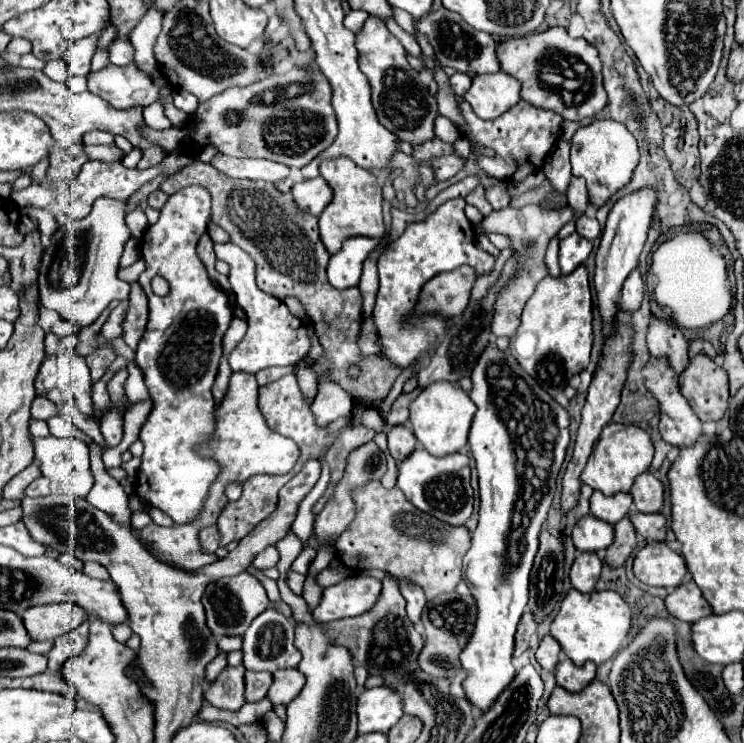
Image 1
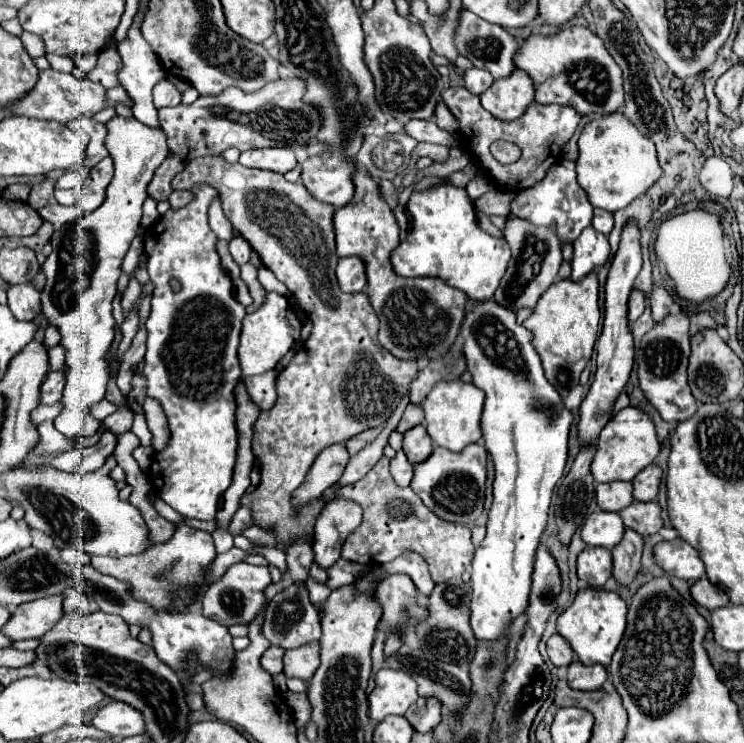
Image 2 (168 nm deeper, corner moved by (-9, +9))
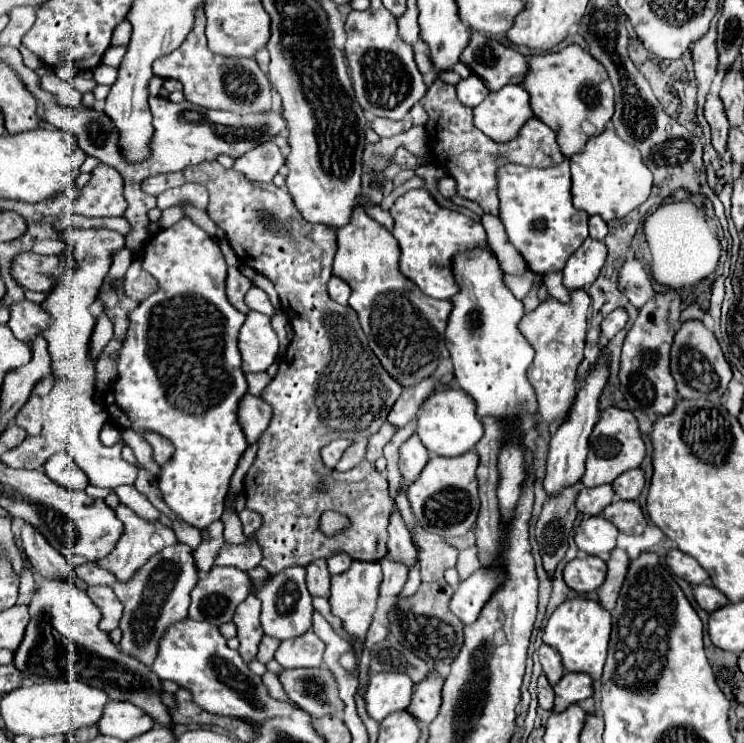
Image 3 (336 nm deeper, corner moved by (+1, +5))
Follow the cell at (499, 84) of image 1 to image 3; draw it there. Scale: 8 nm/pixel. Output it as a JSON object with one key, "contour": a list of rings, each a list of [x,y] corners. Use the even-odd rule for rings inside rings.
{"contour":[[[519,85],[503,87],[501,91],[491,91],[485,101],[475,109],[475,125],[493,141],[509,141],[523,123],[533,117],[529,107],[529,93]]]}

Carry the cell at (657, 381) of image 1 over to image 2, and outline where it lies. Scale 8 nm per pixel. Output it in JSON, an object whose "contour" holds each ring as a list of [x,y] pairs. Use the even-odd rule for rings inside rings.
{"contour":[[[679,311],[667,315],[663,323],[655,323],[647,335],[641,339],[641,347],[637,351],[637,375],[639,387],[645,399],[665,415],[677,415],[677,419],[689,419],[697,411],[697,401],[687,385],[687,357],[689,357],[689,317]]]}

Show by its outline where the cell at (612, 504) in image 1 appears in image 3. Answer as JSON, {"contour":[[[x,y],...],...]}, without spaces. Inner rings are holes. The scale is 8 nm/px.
{"contour":[[[599,485],[599,487],[595,487],[595,489],[583,487],[583,489],[579,491],[579,495],[577,495],[577,509],[579,509],[583,515],[587,515],[587,517],[591,517],[591,515],[601,515],[603,509],[605,509],[609,503],[613,503],[613,499],[615,499],[615,491],[613,491],[611,485]]]}

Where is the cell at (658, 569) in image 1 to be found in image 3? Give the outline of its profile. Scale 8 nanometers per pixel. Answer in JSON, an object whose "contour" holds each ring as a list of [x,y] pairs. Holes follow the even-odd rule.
{"contour":[[[669,549],[667,557],[665,557],[667,567],[673,571],[673,575],[685,579],[691,585],[699,585],[707,581],[707,573],[703,571],[703,567],[689,555],[685,555],[679,549]]]}

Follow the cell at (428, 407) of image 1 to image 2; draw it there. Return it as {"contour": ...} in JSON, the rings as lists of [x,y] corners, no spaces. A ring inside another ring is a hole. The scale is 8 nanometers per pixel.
{"contour":[[[459,379],[437,383],[423,401],[425,427],[431,441],[437,447],[445,447],[449,451],[463,451],[463,447],[471,443],[479,443],[483,439],[481,433],[483,401],[485,401],[485,393],[477,389],[473,383],[463,383]]]}

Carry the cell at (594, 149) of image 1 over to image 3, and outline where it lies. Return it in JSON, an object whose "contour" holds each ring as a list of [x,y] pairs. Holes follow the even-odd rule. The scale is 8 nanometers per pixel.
{"contour":[[[605,129],[601,135],[589,139],[583,151],[571,155],[571,175],[573,205],[589,215],[601,215],[605,221],[621,219],[645,203],[653,183],[651,171],[641,161],[641,151],[625,143],[613,129]]]}

